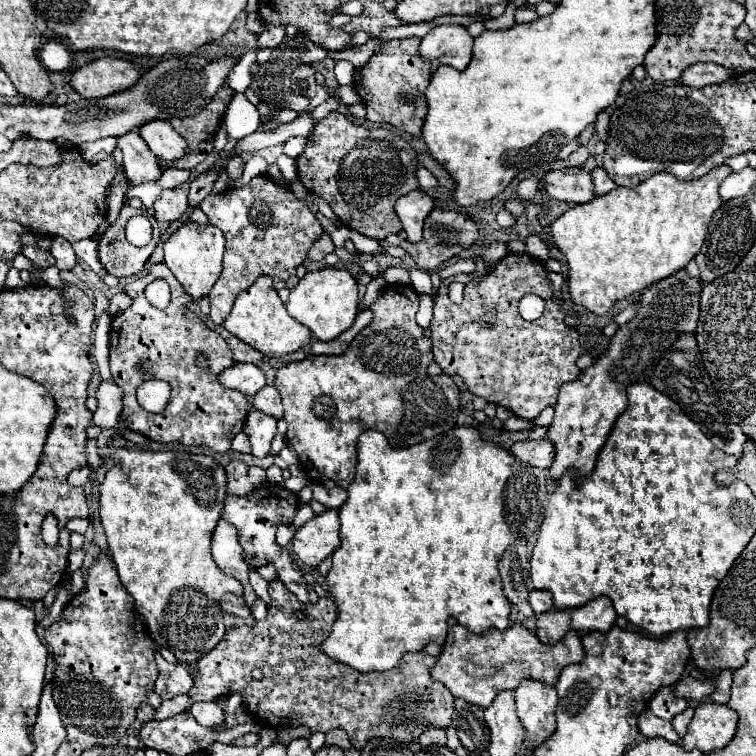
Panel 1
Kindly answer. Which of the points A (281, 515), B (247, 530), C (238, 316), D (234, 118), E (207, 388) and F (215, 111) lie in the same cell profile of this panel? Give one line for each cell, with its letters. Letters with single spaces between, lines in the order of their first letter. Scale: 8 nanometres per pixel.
A B
C
D
E
F

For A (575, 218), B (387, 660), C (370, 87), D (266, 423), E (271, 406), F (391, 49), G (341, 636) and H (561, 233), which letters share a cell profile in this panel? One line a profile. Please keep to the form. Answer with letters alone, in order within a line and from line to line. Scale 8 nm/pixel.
A H
B G
C F
D
E

